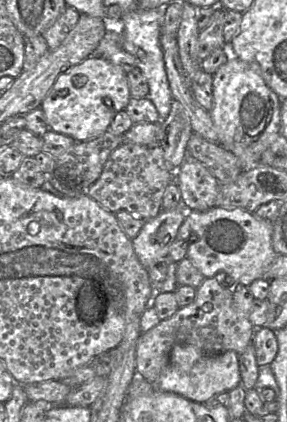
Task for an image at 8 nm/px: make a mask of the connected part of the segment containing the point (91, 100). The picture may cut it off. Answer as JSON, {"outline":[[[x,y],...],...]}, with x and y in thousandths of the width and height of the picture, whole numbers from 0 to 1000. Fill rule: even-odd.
{"outline":[[[314,130],[206,178],[143,244],[171,306],[303,334],[366,315],[397,275],[432,261],[456,232],[436,168],[362,137]]]}

